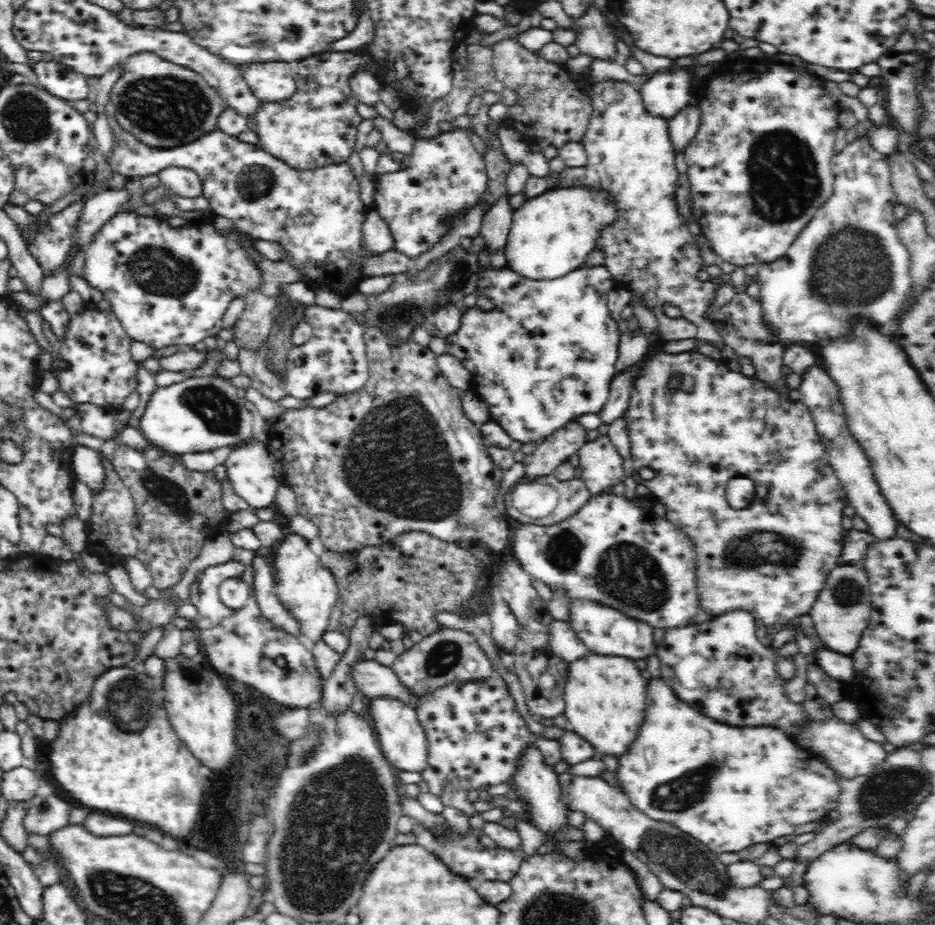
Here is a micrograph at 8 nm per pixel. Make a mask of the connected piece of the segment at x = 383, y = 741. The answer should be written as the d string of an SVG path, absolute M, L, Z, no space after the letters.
M390 695L367 698L366 716L371 721L380 750L396 771L422 772L427 764L425 756L425 734L417 723L416 709L406 701Z

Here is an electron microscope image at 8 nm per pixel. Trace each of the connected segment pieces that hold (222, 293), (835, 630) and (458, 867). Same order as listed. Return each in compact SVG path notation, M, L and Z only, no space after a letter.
M122 211L94 234L86 252L84 279L100 290L110 302L132 340L144 341L153 349L167 346L194 347L208 336L216 336L222 328L222 317L236 298L244 298L248 289L259 288L259 270L251 266L233 236L222 236L211 225L189 224L174 228L168 219L142 216Z
M860 564L834 565L829 570L824 588L820 590L816 602L810 607L810 619L811 622L814 622L814 630L818 632L820 640L824 642L826 648L845 655L849 655L856 648L857 640L860 638L861 632L866 628L870 620L870 608L864 606L864 604L840 606L840 604L834 600L832 590L834 590L834 586L840 582L838 572L844 574L844 572L848 572L848 570L862 569L863 567Z
M444 819L435 829L431 830L434 855L440 862L446 864L446 868L462 878L476 878L482 881L494 880L509 882L510 876L516 875L520 862L526 857L526 851L521 843L515 847L504 847L492 837L486 835L483 827L472 827L464 834L458 834L452 824Z

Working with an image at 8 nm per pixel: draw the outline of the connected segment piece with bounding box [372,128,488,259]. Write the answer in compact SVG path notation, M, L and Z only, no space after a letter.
M457 128L442 132L438 136L415 140L412 154L407 156L407 163L400 170L388 174L378 175L375 178L375 196L372 208L386 219L386 223L394 237L393 248L406 253L410 258L416 258L423 250L434 246L436 242L452 228L448 217L456 213L467 214L467 208L473 208L481 197L481 192L486 188L488 178L485 174L483 156L472 144L468 131Z

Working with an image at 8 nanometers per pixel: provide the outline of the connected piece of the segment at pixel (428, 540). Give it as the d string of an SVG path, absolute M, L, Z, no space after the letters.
M418 531L357 551L325 549L319 559L333 572L339 586L342 598L339 624L354 626L356 616L382 616L408 630L419 630L423 635L436 628L438 621L433 618L436 612L459 611L467 603L475 590L476 576L483 570L471 551Z

